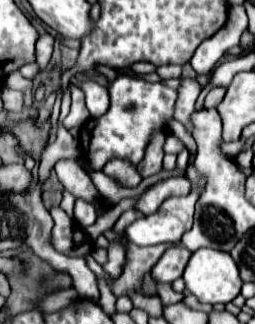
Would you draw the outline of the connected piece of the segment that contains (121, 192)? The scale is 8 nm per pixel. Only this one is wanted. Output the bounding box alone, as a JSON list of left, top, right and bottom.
[87,168,187,206]

